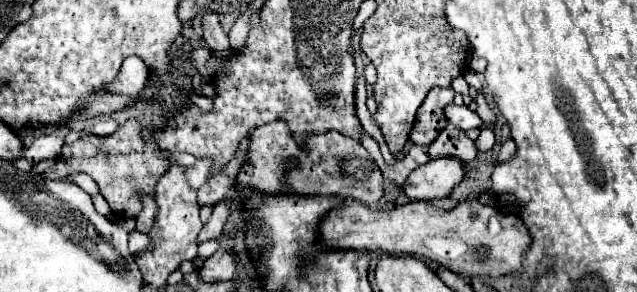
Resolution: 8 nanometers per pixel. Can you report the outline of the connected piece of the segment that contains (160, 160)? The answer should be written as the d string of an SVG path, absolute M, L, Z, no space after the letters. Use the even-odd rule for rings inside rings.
M130 122L120 126L110 136L88 136L76 140L74 144L64 146L64 152L68 152L68 156L60 156L58 164L46 172L46 178L62 180L64 176L84 172L94 178L100 188L100 194L106 198L112 212L126 212L126 218L134 218L142 210L142 202L136 196L136 188L142 188L146 194L152 194L160 176L164 176L164 172L168 170L168 160L164 158L158 144L152 138L144 142L140 130Z

